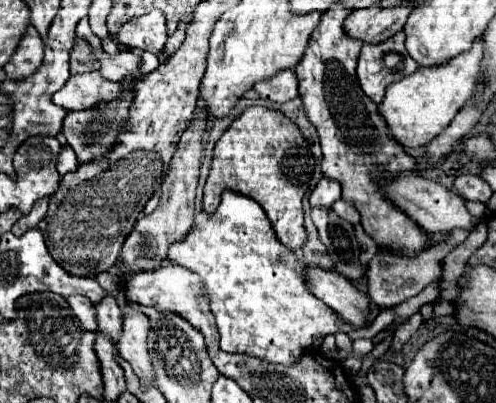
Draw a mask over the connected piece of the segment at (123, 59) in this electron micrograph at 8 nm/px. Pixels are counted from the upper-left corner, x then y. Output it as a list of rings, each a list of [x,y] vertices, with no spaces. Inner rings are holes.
[[[83,18],[77,26],[77,34],[75,34],[75,42],[85,40],[91,46],[91,52],[95,54],[97,62],[99,62],[99,74],[107,80],[119,82],[123,80],[123,76],[127,76],[127,72],[135,72],[137,74],[137,66],[139,66],[139,56],[131,54],[131,52],[117,52],[117,54],[107,54],[101,48],[101,40],[89,30],[87,18]]]

